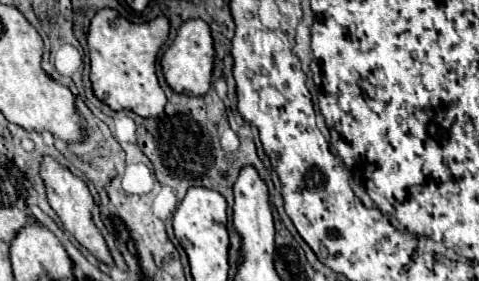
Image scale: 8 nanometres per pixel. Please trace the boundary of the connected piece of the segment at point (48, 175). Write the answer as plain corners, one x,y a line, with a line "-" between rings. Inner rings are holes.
43,155
41,157
41,181
45,183
45,189
47,189
47,201
49,205
53,207
53,211
57,213
57,217
63,221
65,229
83,245
87,247
99,261
107,263
107,265
113,265
113,259
111,259
111,253
99,233
99,229
95,227
95,223
91,221
91,209
93,209
93,197
87,189
87,185
75,177
67,167
63,167
55,157
51,155

